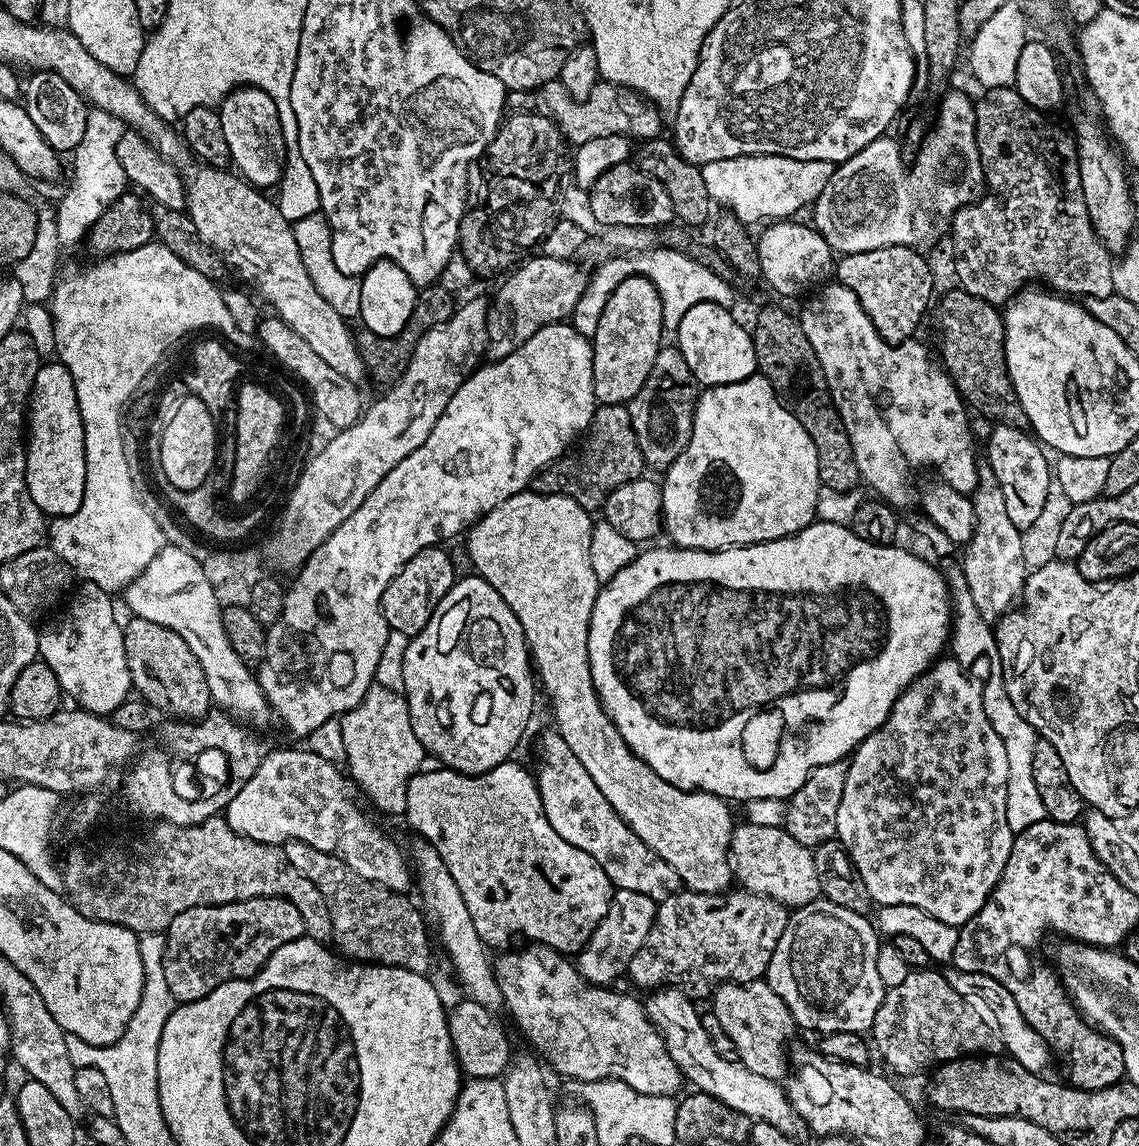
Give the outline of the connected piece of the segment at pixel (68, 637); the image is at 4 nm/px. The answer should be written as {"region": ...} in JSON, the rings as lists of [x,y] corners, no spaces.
{"region":[[[84,582],[79,586],[75,589],[76,597],[74,592],[67,601],[68,609],[39,629],[38,656],[58,678],[61,693],[69,692],[83,711],[111,714],[133,691],[126,632],[116,621],[113,597],[108,592],[97,584]]]}

